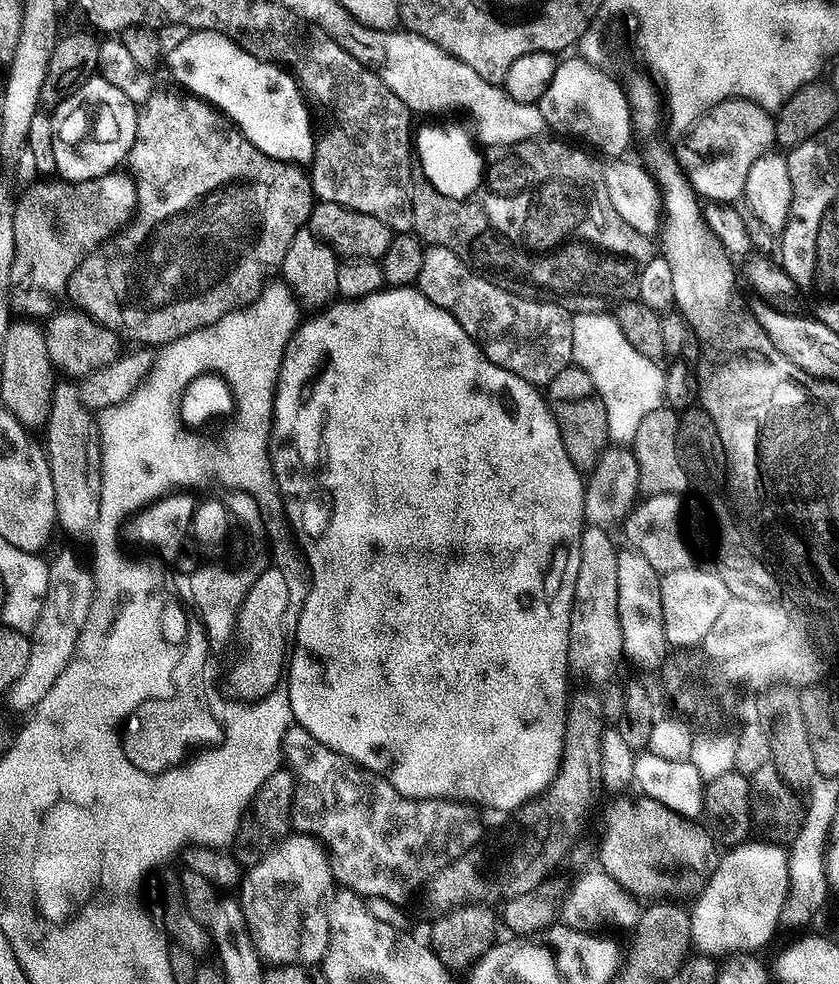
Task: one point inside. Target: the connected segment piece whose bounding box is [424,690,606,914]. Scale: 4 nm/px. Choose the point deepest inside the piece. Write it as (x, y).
(527, 851)

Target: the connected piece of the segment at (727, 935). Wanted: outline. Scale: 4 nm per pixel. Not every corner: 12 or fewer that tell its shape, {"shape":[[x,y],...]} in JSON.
{"shape":[[745,842],[719,857],[690,908],[713,958],[772,940],[788,853]]}

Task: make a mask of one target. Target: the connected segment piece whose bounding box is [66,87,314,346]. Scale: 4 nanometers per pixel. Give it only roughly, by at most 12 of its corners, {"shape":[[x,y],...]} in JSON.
{"shape":[[153,90],[67,299],[166,345],[256,299],[312,181]]}

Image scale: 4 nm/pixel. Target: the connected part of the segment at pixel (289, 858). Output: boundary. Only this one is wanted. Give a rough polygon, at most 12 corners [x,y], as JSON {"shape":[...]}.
{"shape":[[288,834],[243,873],[261,961],[316,966],[328,945],[328,853]]}

